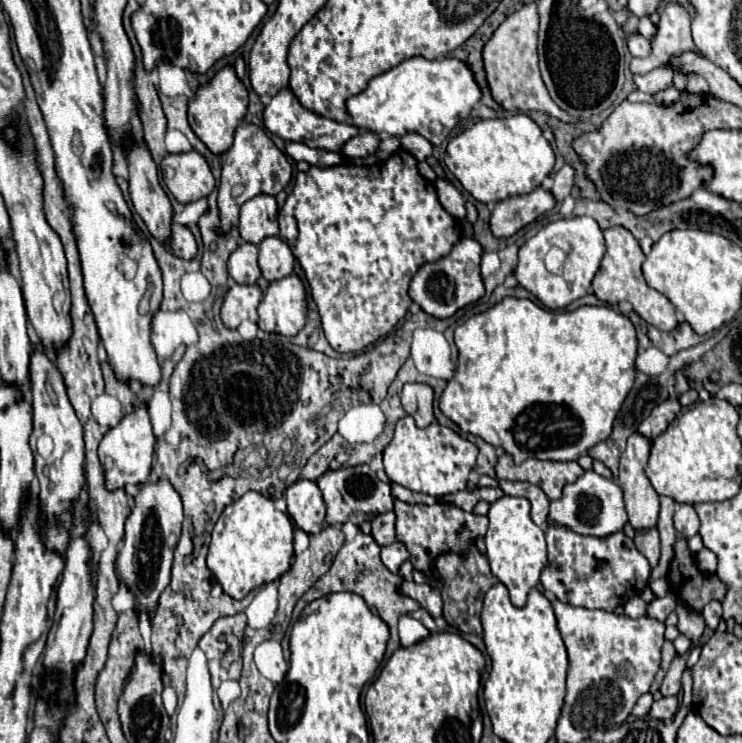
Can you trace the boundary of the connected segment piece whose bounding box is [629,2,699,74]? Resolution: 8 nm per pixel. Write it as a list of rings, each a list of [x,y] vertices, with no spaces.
[[[679,2],[665,4],[657,32],[651,40],[651,54],[647,58],[633,58],[631,60],[631,72],[633,74],[647,74],[653,68],[671,66],[669,60],[673,56],[681,56],[681,52],[699,52],[691,38],[691,16]]]

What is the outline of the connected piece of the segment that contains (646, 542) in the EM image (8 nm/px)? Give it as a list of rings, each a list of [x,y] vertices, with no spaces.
[[[657,528],[647,530],[647,532],[635,532],[635,546],[637,546],[637,550],[649,560],[651,568],[655,568],[655,566],[659,564],[661,546],[659,546]]]

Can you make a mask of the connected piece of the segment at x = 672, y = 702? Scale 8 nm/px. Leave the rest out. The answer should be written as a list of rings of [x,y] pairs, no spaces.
[[[675,696],[661,698],[661,700],[653,702],[653,706],[649,710],[649,716],[651,718],[657,718],[657,720],[669,720],[669,718],[675,716],[677,708],[679,708],[679,700]]]

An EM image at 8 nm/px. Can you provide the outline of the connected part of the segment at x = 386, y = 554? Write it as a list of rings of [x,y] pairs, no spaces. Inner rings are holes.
[[[395,540],[393,544],[381,548],[381,560],[383,560],[383,564],[385,564],[391,572],[397,572],[399,566],[401,566],[407,558],[409,558],[407,548],[405,548],[401,542],[397,542],[397,540]]]

